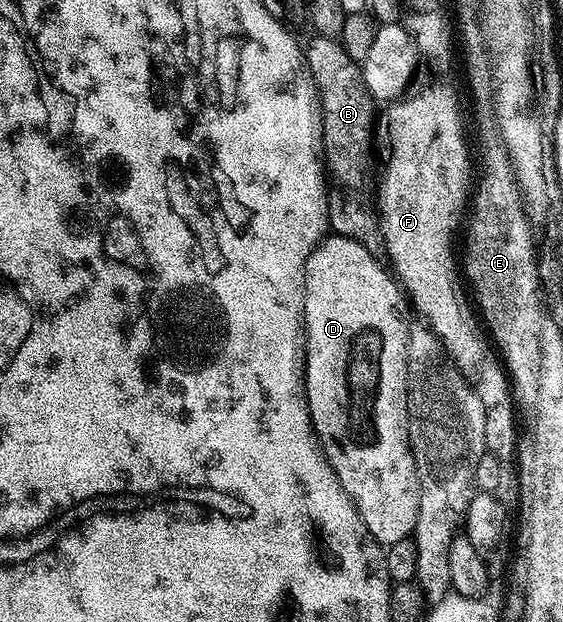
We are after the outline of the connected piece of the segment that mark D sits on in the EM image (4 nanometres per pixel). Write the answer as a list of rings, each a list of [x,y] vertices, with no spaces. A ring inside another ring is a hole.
[[[332,233],[330,236],[324,237],[323,241],[319,243],[318,246],[315,247],[315,251],[309,256],[309,260],[305,264],[305,272],[303,273],[303,329],[305,331],[305,385],[307,388],[307,407],[309,408],[309,412],[311,413],[311,423],[313,424],[313,428],[315,429],[315,437],[319,440],[319,446],[323,449],[324,456],[327,457],[327,462],[333,468],[333,472],[337,476],[337,480],[341,480],[341,488],[345,488],[345,492],[350,496],[353,500],[353,504],[357,508],[357,512],[361,516],[361,520],[365,524],[365,528],[375,537],[375,541],[379,543],[380,546],[386,548],[393,544],[396,544],[397,541],[401,541],[405,538],[411,538],[415,532],[415,525],[417,524],[417,512],[419,511],[419,485],[417,484],[417,468],[415,467],[415,461],[413,460],[413,452],[411,451],[411,445],[409,444],[409,432],[407,431],[407,384],[409,381],[409,330],[408,327],[403,327],[403,322],[399,319],[399,314],[395,309],[399,306],[399,294],[401,298],[401,287],[396,281],[394,277],[389,273],[388,267],[386,265],[383,266],[379,263],[380,259],[376,257],[376,255],[370,254],[368,250],[365,249],[361,244],[357,244],[357,240],[353,240],[352,238],[344,238],[343,235]],[[377,326],[383,326],[383,424],[377,424],[377,426],[383,426],[383,428],[379,428],[379,440],[377,442],[373,442],[375,446],[373,448],[369,448],[369,454],[365,454],[365,460],[363,460],[363,454],[361,454],[361,460],[359,460],[359,456],[357,456],[357,450],[355,450],[355,438],[353,440],[349,440],[349,436],[345,434],[345,400],[347,400],[347,394],[349,394],[349,384],[353,382],[353,376],[357,378],[359,374],[361,374],[361,368],[363,368],[363,400],[367,402],[367,398],[371,398],[371,392],[373,390],[377,390],[379,386],[381,386],[381,376],[375,376],[375,356],[377,356],[377,332],[379,332],[379,328]]]

